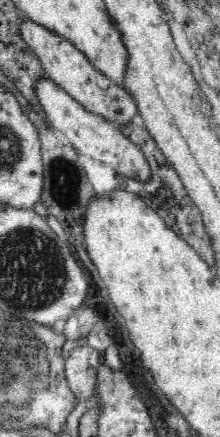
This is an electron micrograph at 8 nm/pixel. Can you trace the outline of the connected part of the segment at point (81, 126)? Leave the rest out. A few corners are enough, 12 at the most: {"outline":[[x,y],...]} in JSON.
{"outline":[[48,77],[31,86],[77,153],[147,182],[145,155],[119,126]]}

